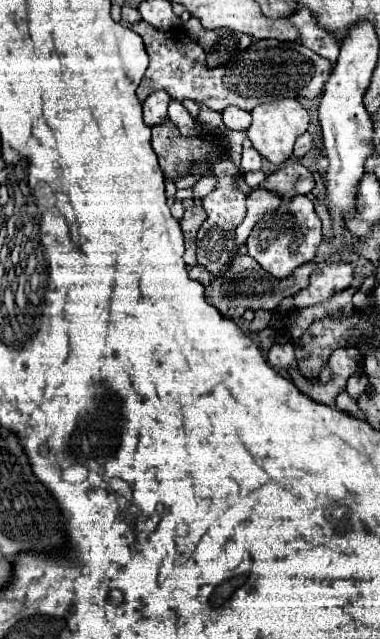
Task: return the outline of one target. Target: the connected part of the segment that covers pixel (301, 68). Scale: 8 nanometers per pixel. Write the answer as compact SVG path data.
M138 21L128 27L142 37L150 57L146 75L136 91L140 101L144 101L150 93L158 89L166 89L166 93L176 101L192 99L198 105L204 105L218 113L222 113L230 105L244 111L252 111L256 105L284 97L314 99L322 95L322 87L332 73L332 63L320 57L318 53L310 51L302 43L276 41L276 39L252 41L252 45L244 51L244 57L232 59L226 65L210 69L206 63L206 53L198 43L194 43L186 35L184 29L164 33L154 29L146 21Z

